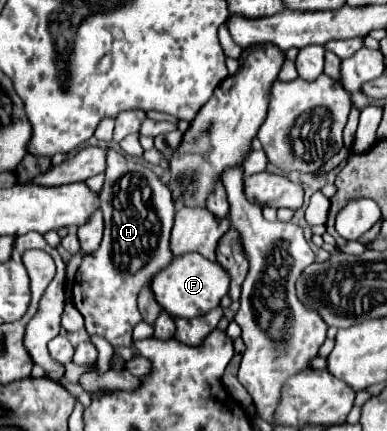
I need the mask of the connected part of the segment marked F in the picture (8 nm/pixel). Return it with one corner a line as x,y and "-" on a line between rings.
185,253
181,257
175,257
173,263
165,267
161,273
157,273
157,277
151,283
151,291
161,309
171,317
181,317
181,319
193,319
205,315
207,311
219,305
219,299
227,295
227,289
229,289
229,275
225,273
225,269
201,257
199,253

